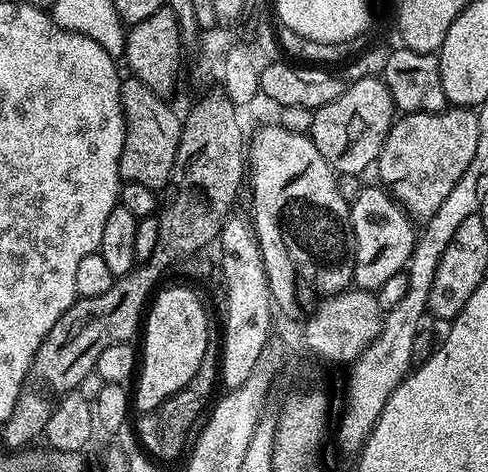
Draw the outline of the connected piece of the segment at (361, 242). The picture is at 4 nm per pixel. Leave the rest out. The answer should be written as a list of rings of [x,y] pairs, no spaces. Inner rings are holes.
[[[362,186],[349,209],[349,225],[353,228],[353,283],[362,291],[374,293],[383,281],[408,267],[415,238],[414,220],[384,186],[376,186]]]

